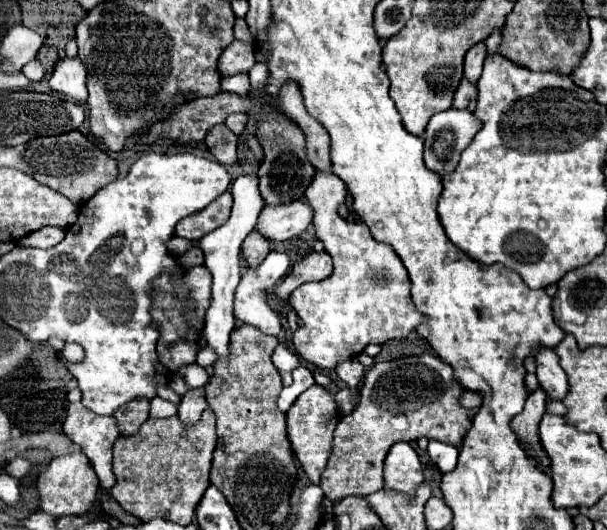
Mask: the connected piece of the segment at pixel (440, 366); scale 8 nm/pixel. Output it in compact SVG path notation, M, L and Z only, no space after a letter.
M424 353L420 359L408 357L408 369L406 359L372 365L360 387L360 403L334 429L332 453L320 479L324 495L338 503L348 495L374 493L384 487L384 457L398 441L426 437L460 447L472 425L470 411L460 405L462 393L464 389L454 379L452 367L430 353Z

